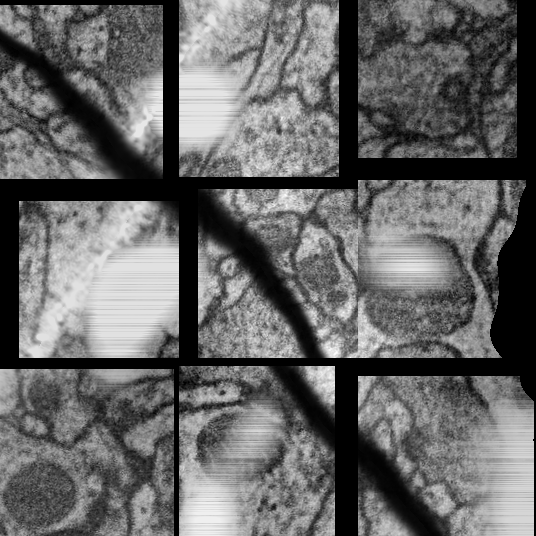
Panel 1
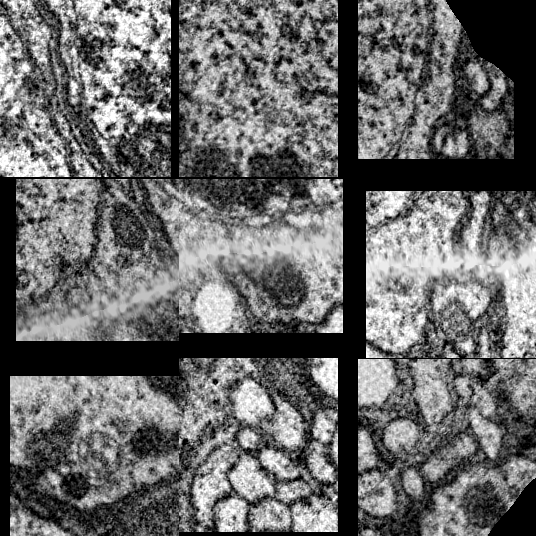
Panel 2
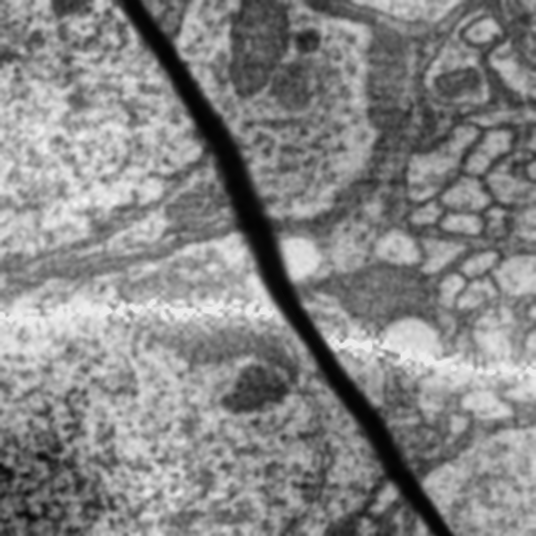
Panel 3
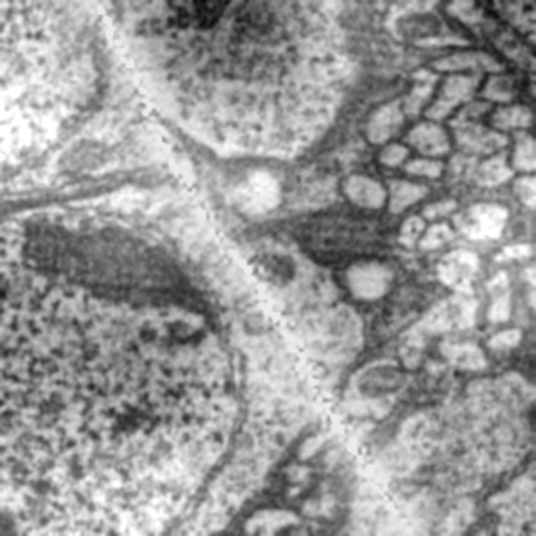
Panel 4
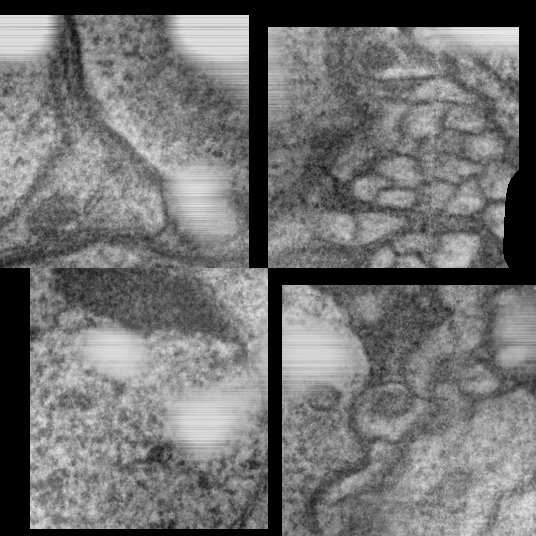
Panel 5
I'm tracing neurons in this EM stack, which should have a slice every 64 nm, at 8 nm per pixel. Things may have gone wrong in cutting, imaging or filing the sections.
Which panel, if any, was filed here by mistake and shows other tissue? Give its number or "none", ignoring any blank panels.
1

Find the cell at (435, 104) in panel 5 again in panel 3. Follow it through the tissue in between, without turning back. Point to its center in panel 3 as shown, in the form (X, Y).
(493, 143)

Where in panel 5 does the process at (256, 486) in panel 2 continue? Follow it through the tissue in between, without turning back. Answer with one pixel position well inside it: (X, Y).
(402, 173)

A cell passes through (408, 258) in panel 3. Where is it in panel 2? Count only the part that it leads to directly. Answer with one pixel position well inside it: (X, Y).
(249, 400)

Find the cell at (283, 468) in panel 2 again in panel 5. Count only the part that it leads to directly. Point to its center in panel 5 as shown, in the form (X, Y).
(401, 200)

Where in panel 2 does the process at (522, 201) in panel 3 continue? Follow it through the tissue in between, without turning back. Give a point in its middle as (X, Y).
(276, 514)

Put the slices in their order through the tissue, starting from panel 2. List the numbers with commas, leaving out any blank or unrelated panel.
2, 3, 4, 5

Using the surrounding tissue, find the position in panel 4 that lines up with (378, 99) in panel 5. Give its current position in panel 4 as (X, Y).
(418, 68)

